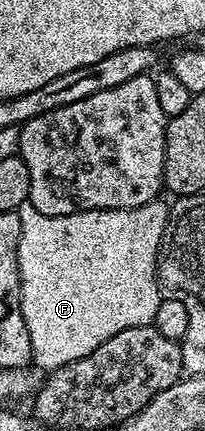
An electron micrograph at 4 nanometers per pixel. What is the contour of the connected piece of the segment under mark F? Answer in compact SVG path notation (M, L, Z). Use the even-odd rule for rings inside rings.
M157 198L146 202L142 206L123 208L122 210L99 208L98 210L75 212L65 216L41 219L39 221L41 223L40 228L21 227L20 241L16 251L16 261L20 271L20 309L22 310L22 318L26 322L26 330L30 334L30 342L32 343L31 363L33 365L37 364L40 368L46 368L45 370L66 366L68 363L98 350L98 346L102 346L108 339L114 338L119 331L131 327L151 325L162 299L160 285L156 282L156 256L160 252L160 243L168 225L169 210L169 205L167 203L163 204L162 201L163 199Z

